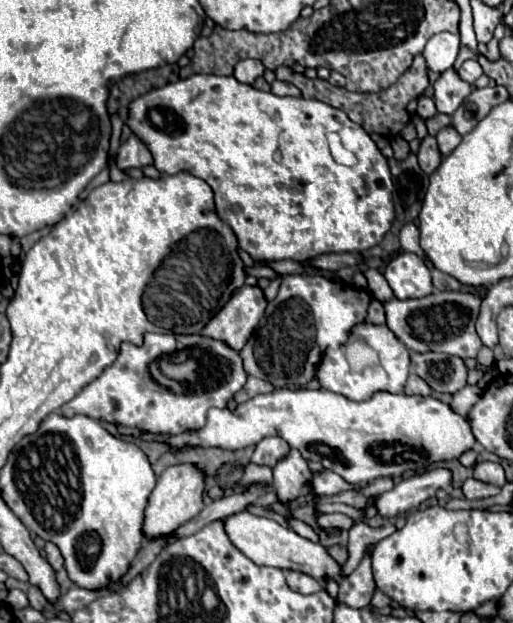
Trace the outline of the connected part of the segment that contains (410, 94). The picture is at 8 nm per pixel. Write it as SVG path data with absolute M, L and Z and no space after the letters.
M418 55L414 59L412 67L390 89L384 89L380 93L350 93L344 87L334 87L324 79L306 79L302 73L292 71L290 67L278 67L276 69L276 79L296 85L302 91L304 99L318 99L318 101L324 101L324 103L328 103L336 109L342 109L354 123L360 123L368 133L378 133L378 135L384 135L384 137L396 137L402 131L402 127L410 121L410 115L406 111L408 101L422 95L424 89L428 87L426 61L424 61L422 55Z

